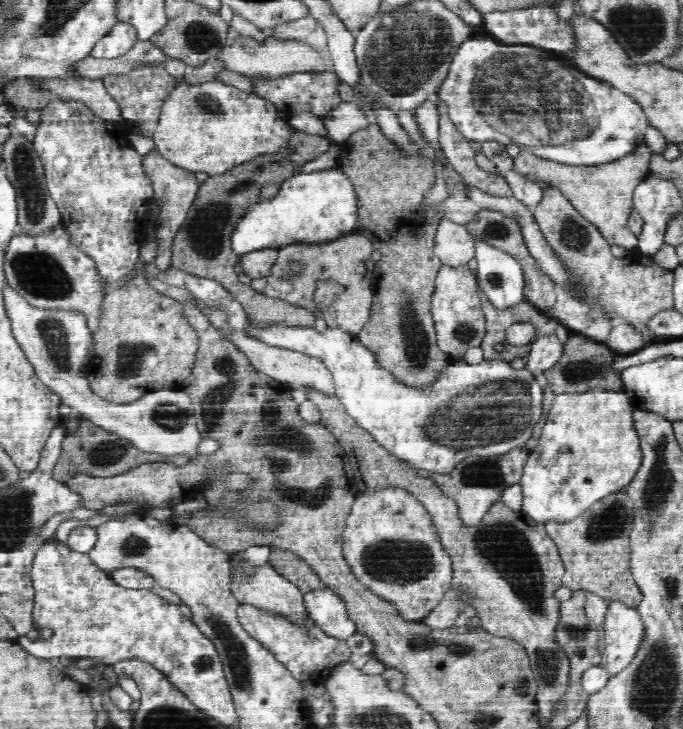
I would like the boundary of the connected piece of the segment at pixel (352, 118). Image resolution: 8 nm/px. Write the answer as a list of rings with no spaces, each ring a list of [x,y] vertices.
[[[354,100],[342,101],[334,110],[322,117],[322,120],[328,129],[329,138],[337,143],[344,142],[358,130],[366,130],[368,124],[372,123],[371,115],[362,112]]]

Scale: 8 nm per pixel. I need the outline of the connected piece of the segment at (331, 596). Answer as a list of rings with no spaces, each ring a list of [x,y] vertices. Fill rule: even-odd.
[[[331,588],[306,593],[303,601],[309,618],[332,638],[345,639],[357,632],[357,626],[349,618],[344,599]]]

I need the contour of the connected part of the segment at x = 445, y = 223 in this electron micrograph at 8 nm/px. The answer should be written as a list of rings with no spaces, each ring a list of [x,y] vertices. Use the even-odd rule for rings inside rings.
[[[444,217],[438,223],[433,250],[446,266],[466,266],[476,254],[474,238],[465,225]]]

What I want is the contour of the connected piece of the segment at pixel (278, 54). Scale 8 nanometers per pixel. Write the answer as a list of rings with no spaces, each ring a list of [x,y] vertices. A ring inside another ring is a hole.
[[[267,34],[264,42],[257,42],[254,38],[240,37],[216,56],[224,63],[226,69],[246,75],[254,79],[274,80],[292,73],[302,71],[326,71],[324,58],[310,45],[298,43],[296,40],[283,40]]]

